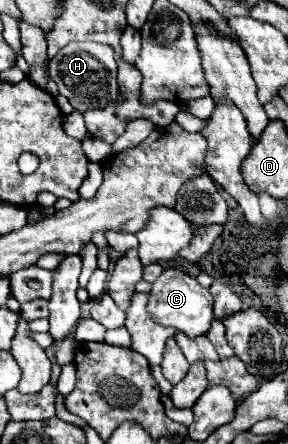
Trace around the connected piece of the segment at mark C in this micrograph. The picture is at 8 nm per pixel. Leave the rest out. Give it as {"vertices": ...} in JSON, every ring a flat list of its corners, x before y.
{"vertices":[[168,268,152,284,146,310,150,312,150,318,154,322,164,324,164,326,172,326,172,328,184,332,186,336,196,338,196,336,202,336,210,330,210,322,214,318,212,316,212,304,214,304,212,294,206,288,202,288,196,282,196,278,184,274,176,268]]}

